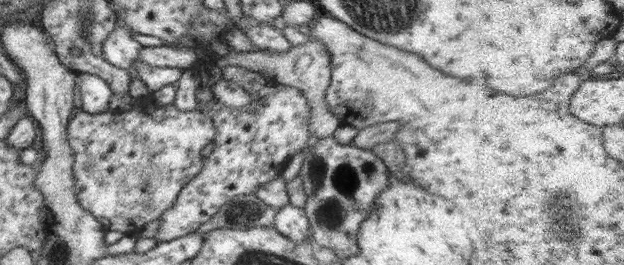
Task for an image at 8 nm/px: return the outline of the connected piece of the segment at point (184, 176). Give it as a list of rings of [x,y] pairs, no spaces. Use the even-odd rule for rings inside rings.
[[[139,94],[137,100],[139,104],[133,110],[111,110],[106,112],[106,114],[96,115],[83,111],[80,112],[80,114],[77,114],[74,119],[68,123],[68,144],[70,144],[72,152],[74,152],[74,192],[76,192],[76,196],[78,196],[79,206],[83,207],[86,211],[89,211],[102,225],[106,225],[108,229],[117,229],[124,233],[124,235],[136,236],[138,236],[139,232],[147,223],[160,218],[164,211],[173,206],[173,203],[176,202],[182,189],[186,187],[186,185],[196,177],[195,175],[202,167],[204,167],[204,159],[206,158],[202,157],[200,152],[204,147],[210,145],[214,137],[216,137],[216,129],[214,128],[212,119],[207,115],[204,115],[200,109],[182,111],[173,103],[170,105],[156,105],[149,95],[147,98],[144,98]]]

